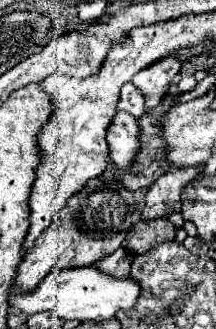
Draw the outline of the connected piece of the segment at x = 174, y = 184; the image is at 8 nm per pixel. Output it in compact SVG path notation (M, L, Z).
M170 169L160 179L154 181L154 185L146 191L146 205L140 213L140 221L150 221L156 217L170 215L174 211L180 211L182 207L182 193L180 189L194 181L192 173L184 173L184 169Z

